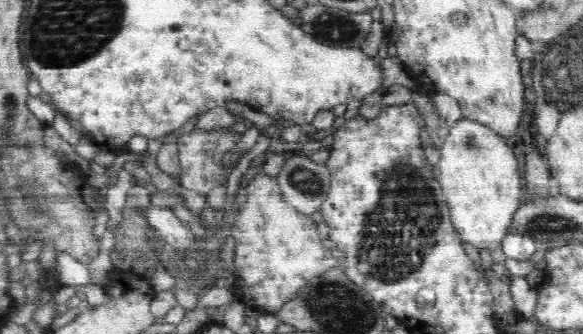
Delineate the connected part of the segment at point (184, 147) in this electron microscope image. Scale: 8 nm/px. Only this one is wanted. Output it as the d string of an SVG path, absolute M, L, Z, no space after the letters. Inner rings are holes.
M193 128L191 131L179 135L177 147L181 169L176 175L176 181L185 189L197 191L197 193L201 193L204 196L209 195L215 187L226 183L229 175L235 169L237 161L232 163L230 170L225 170L223 168L223 157L238 145L239 137L244 137L244 135L235 131L229 132L214 129L202 131L198 128Z

